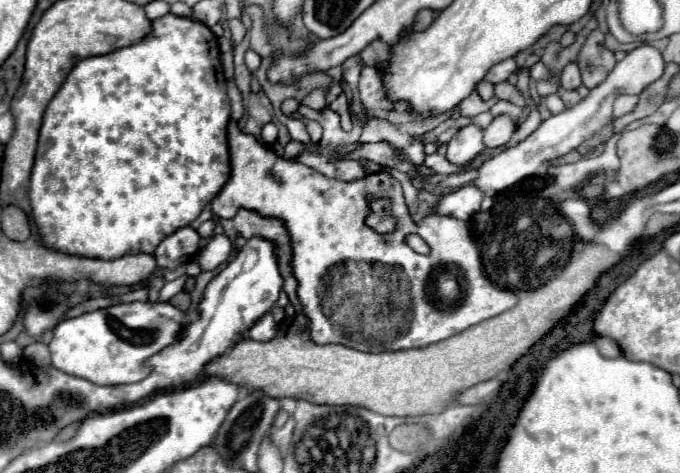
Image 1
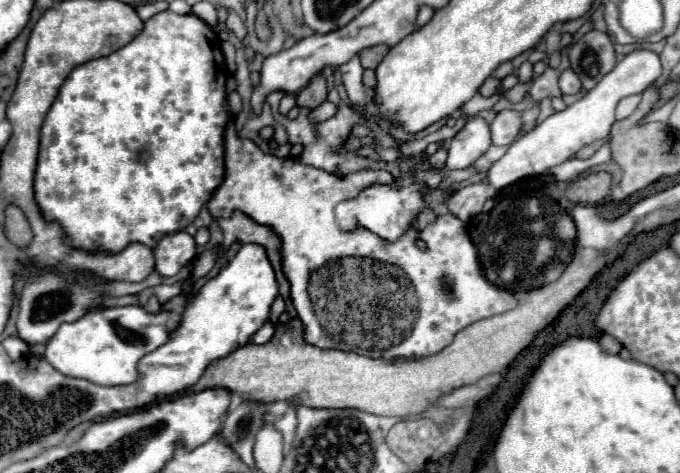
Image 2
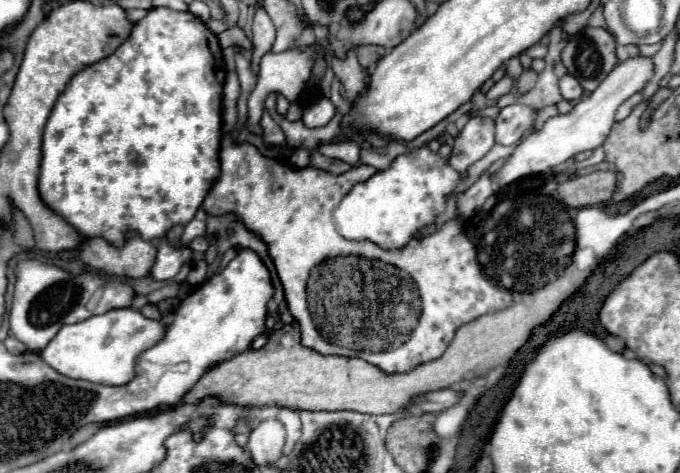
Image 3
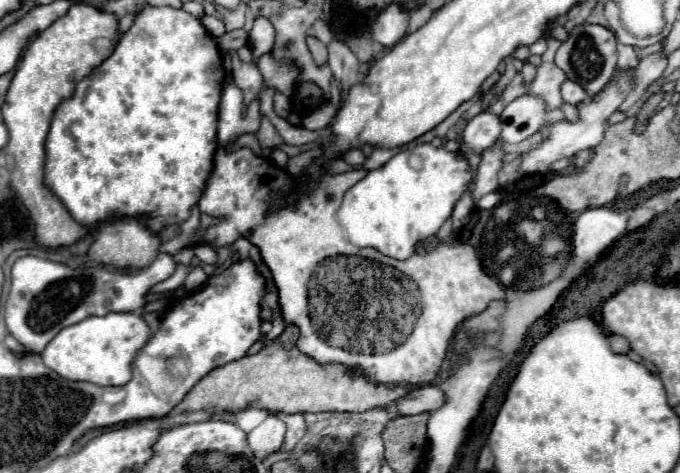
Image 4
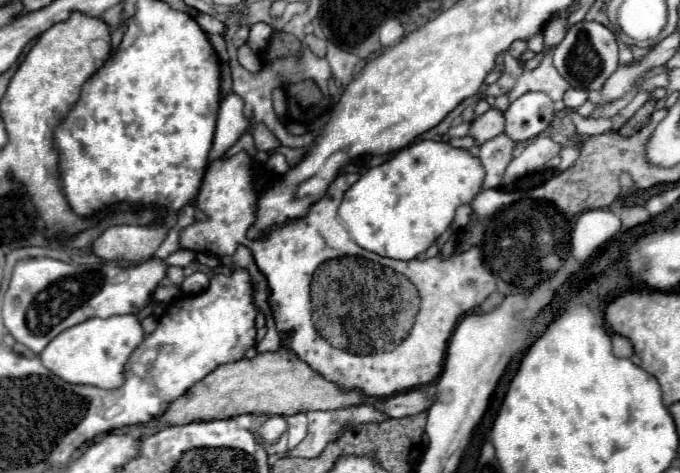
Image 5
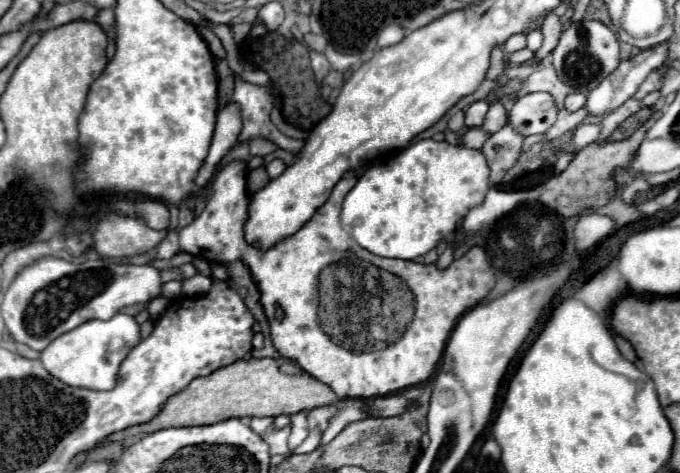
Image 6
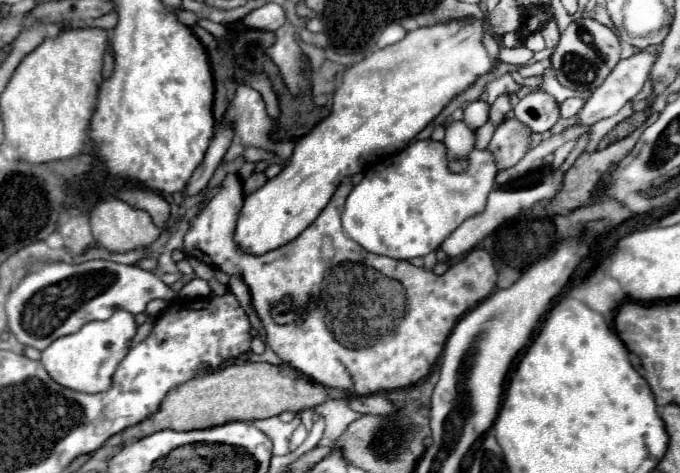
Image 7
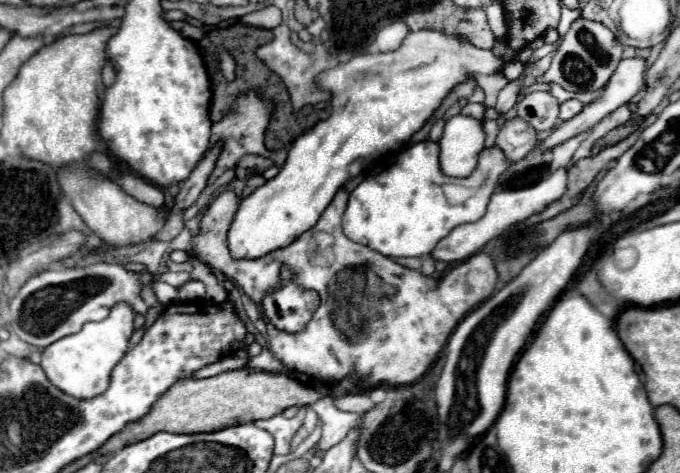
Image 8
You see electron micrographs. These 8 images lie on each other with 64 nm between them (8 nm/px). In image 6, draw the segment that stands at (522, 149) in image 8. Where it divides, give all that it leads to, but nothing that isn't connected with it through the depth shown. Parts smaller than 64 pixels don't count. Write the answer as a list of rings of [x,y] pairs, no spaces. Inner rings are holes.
[[[506,124],[496,134],[492,134],[482,146],[482,154],[488,158],[490,180],[494,186],[502,180],[506,170],[518,162],[522,154],[522,142],[524,136],[516,134],[516,130],[512,130],[512,126]]]

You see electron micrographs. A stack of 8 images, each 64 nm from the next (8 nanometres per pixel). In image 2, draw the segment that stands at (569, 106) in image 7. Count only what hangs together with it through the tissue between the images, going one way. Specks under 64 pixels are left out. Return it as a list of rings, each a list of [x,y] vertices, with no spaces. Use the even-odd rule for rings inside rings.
[[[570,68],[564,70],[560,76],[560,90],[562,90],[562,94],[578,94],[582,90],[578,76]]]

